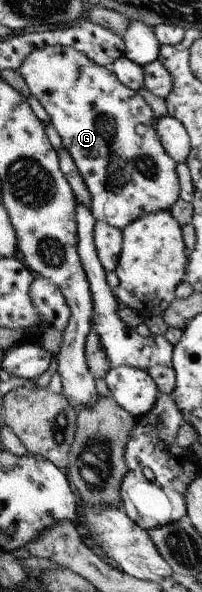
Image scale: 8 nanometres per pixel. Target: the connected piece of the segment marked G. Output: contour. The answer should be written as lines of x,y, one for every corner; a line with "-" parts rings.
61,44
37,48
23,60
17,71
49,114
50,123
73,158
91,194
90,210
97,222
123,230
147,214
173,207
181,197
178,163
165,151
156,130
159,117
139,92
125,87
110,68
98,66
82,51

